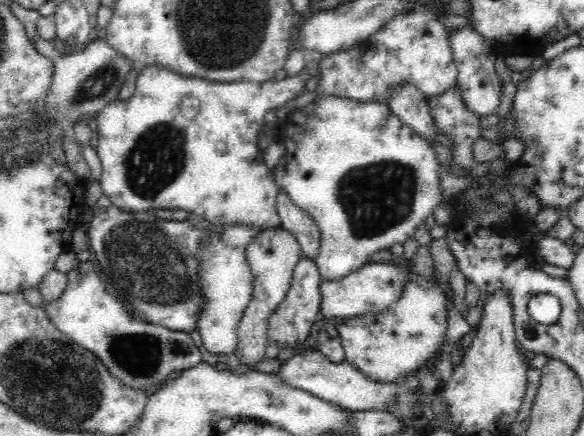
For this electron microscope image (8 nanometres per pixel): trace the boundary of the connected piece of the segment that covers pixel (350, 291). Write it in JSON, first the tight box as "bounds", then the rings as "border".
{"bounds":[319,263,406,318],"border":[[[372,263],[364,265],[356,272],[351,272],[341,280],[329,280],[321,277],[321,307],[319,309],[326,318],[341,318],[342,316],[363,315],[366,312],[386,309],[394,303],[404,287],[403,279],[406,272],[392,263]]]}

